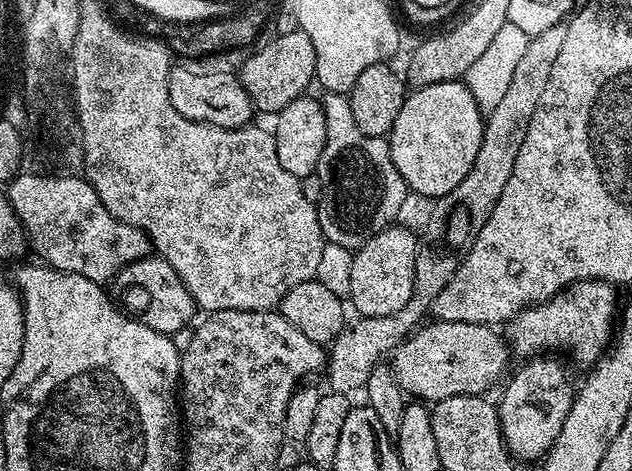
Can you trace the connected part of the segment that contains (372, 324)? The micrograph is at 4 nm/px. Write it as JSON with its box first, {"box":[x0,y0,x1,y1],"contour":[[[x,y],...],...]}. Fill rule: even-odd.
{"box":[326,24,567,395],"contour":[[[567,24],[555,25],[542,31],[542,35],[528,39],[526,52],[510,78],[510,87],[506,87],[498,107],[487,114],[482,147],[478,151],[478,159],[474,159],[470,175],[466,175],[454,191],[431,202],[432,210],[428,213],[424,234],[419,234],[416,243],[410,303],[406,303],[402,311],[394,311],[394,315],[360,317],[336,336],[326,353],[327,388],[331,392],[352,395],[355,389],[363,390],[372,368],[381,364],[425,320],[438,291],[442,291],[442,287],[450,283],[454,271],[458,271],[478,231],[482,231],[486,219],[490,219],[490,211],[494,211],[494,203],[498,203],[498,195],[502,195],[510,179],[510,171],[514,171],[514,159],[518,159],[526,131],[530,131],[530,119],[534,119],[534,111],[538,111],[538,103],[542,103],[542,91],[546,91],[546,82],[550,80],[554,59],[558,59],[567,30]]]}

